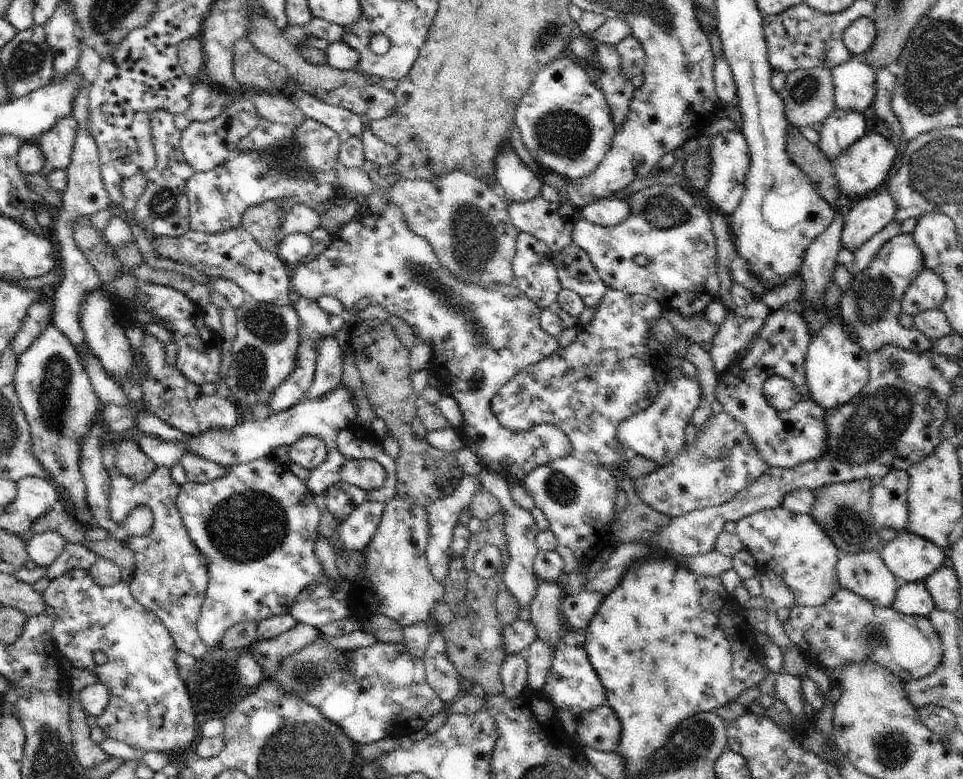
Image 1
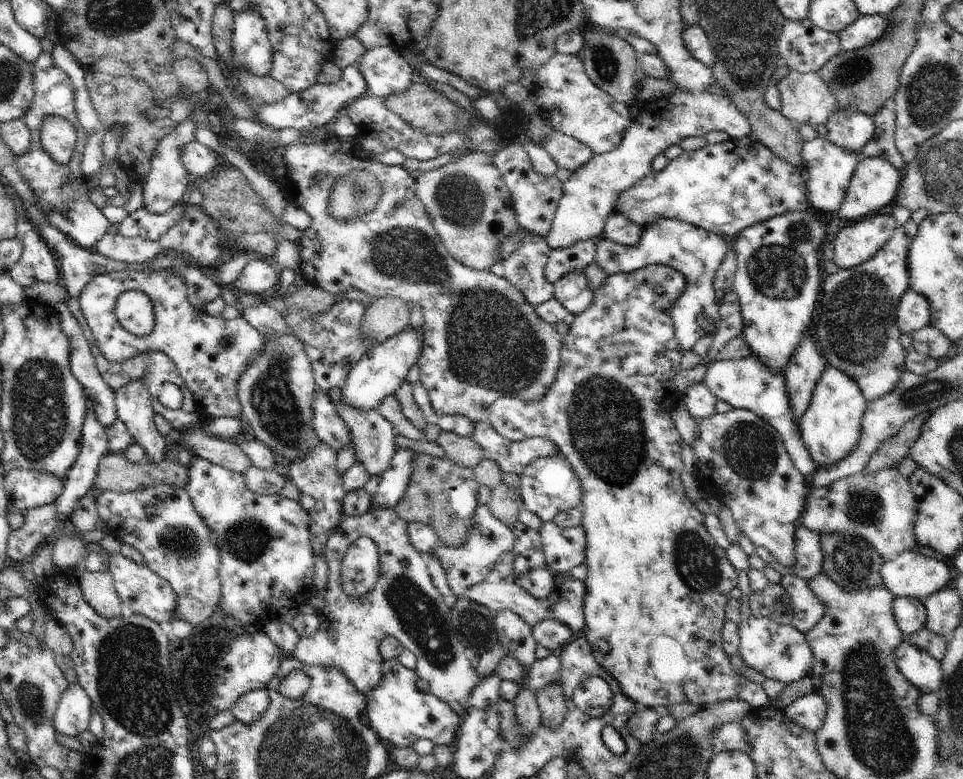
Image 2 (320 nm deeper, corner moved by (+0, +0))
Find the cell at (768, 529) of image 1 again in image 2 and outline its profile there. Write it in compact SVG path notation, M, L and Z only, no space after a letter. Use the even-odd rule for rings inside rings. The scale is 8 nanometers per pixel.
M801 524L796 526L794 566L782 566L763 547L757 547L755 554L760 556L768 567L772 567L782 577L795 575L808 582L822 573L824 554L822 554L820 536L820 533L808 530Z

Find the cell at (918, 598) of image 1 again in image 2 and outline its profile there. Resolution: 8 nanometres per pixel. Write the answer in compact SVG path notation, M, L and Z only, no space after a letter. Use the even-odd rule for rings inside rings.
M896 598L893 603L894 617L904 636L914 634L925 627L927 611L924 600L918 598Z

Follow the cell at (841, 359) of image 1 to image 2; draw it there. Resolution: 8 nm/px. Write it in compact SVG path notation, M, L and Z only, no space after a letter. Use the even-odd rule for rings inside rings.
M827 365L824 368L822 376L816 382L808 409L799 423L802 442L806 450L810 450L810 456L816 462L816 470L838 464L854 450L860 438L866 406L866 398L854 378L834 366Z

